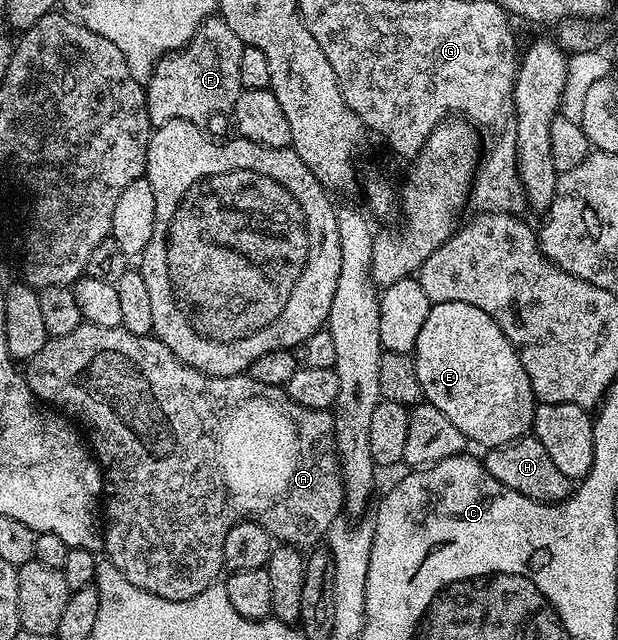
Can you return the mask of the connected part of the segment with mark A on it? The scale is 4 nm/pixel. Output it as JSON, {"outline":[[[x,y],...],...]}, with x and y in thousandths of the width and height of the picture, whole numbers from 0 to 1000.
{"outline":[[[131,502],[129,509],[108,525],[79,528],[68,550],[61,550],[61,556],[55,556],[42,569],[42,589],[47,606],[66,630],[102,644],[133,667],[172,755],[172,783],[165,791],[165,803],[172,811],[165,822],[167,864],[175,864],[170,866],[173,877],[181,878],[184,888],[191,888],[191,894],[197,894],[204,906],[210,906],[210,913],[249,931],[262,931],[283,941],[307,938],[346,914],[358,902],[356,891],[364,889],[359,850],[366,850],[366,831],[372,831],[379,819],[416,816],[424,819],[424,825],[430,825],[430,831],[437,831],[448,848],[494,856],[492,853],[508,852],[524,833],[526,839],[545,820],[544,808],[550,797],[553,803],[558,792],[557,750],[550,738],[550,716],[544,711],[539,648],[528,641],[495,639],[466,617],[464,608],[417,600],[417,594],[403,591],[400,583],[343,591],[338,584],[298,570],[288,563],[288,556],[282,556],[282,550],[275,550],[275,544],[269,544],[269,538],[262,538],[249,525],[217,525],[217,519],[202,516],[196,508],[165,513],[139,502]]]}

